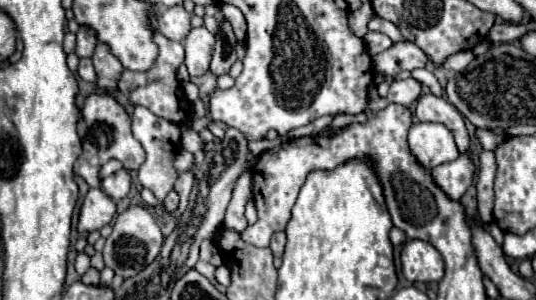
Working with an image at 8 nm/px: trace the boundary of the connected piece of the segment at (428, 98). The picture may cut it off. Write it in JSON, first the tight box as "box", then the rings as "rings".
{"box":[415,93,469,151],"rings":[[[423,93],[417,99],[415,115],[419,117],[419,121],[445,123],[453,131],[459,151],[465,151],[469,147],[469,135],[465,129],[465,121],[463,117],[459,117],[459,113],[455,113],[455,109],[451,109],[451,103],[447,99],[437,97],[433,93]]]}

